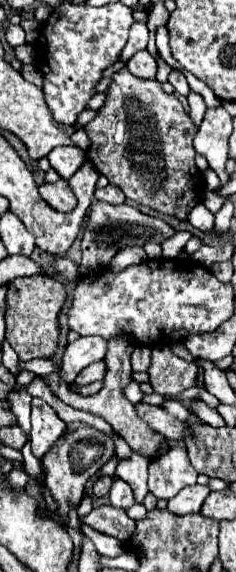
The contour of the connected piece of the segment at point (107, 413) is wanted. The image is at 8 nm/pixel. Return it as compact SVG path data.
M113 337L113 339L108 341L107 354L105 355L107 373L105 373L105 377L103 377L103 387L101 387L99 393L95 393L95 395L91 395L91 397L83 397L83 395L79 395L79 393L73 393L73 391L69 389L69 385L67 385L65 381L61 381L61 377L59 377L57 373L43 375L41 379L51 387L51 391L53 391L61 401L65 401L67 405L71 405L71 407L75 407L75 409L89 411L89 413L93 413L93 415L103 417L103 419L129 443L129 447L131 447L133 451L139 451L139 453L149 455L149 457L153 459L153 457L157 457L157 455L163 455L163 453L169 449L169 445L167 445L165 437L161 437L159 433L153 433L153 429L151 429L147 423L143 423L143 421L139 419L134 405L127 401L125 395L123 395L123 389L133 381L133 377L131 377L131 375L133 375L133 369L131 369L130 361L131 354L135 349L133 344L137 345L133 339L121 339L121 337Z

